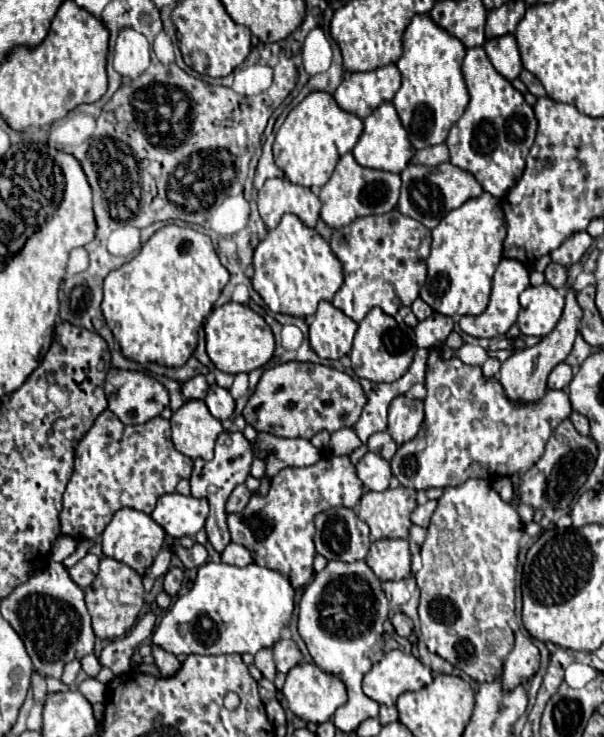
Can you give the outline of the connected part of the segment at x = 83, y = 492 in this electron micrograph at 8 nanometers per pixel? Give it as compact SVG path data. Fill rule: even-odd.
M106 409L76 447L74 473L60 513L62 533L72 539L94 539L122 507L150 515L164 493L176 493L178 481L192 475L192 467L194 461L174 449L168 419L158 415L142 425L124 425Z

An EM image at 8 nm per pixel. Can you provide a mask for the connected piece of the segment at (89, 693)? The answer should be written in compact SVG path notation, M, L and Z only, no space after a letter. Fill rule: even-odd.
M88 677L84 683L80 683L78 691L80 691L92 705L104 703L104 699L106 699L106 685L100 683L98 679L92 679L92 677Z

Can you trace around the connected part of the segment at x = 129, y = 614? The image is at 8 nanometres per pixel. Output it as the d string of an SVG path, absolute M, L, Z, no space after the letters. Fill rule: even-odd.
M104 557L100 561L100 571L96 579L86 587L84 595L86 595L86 607L92 617L92 629L96 637L116 639L134 627L138 619L138 611L142 609L142 603L144 603L144 585L140 575L132 567L116 559Z

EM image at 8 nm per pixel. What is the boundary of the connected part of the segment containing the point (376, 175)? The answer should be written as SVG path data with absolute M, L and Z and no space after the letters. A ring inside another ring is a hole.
M346 153L340 157L328 183L320 189L318 197L322 201L322 221L328 227L336 229L336 227L344 227L364 215L388 213L396 207L398 195L400 195L400 175L360 167L354 161L354 157L350 153Z

